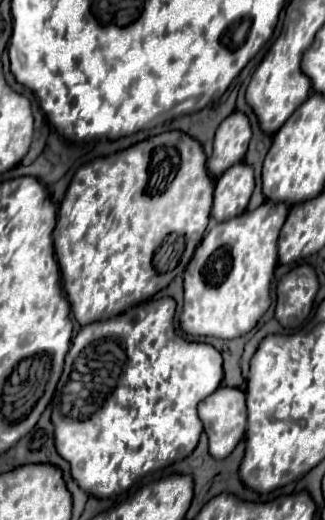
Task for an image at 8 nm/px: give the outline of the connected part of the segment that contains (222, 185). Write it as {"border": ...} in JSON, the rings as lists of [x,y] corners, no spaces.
{"border":[[[237,163],[227,169],[215,185],[215,201],[211,215],[221,223],[245,213],[255,189],[255,173],[247,163]]]}

